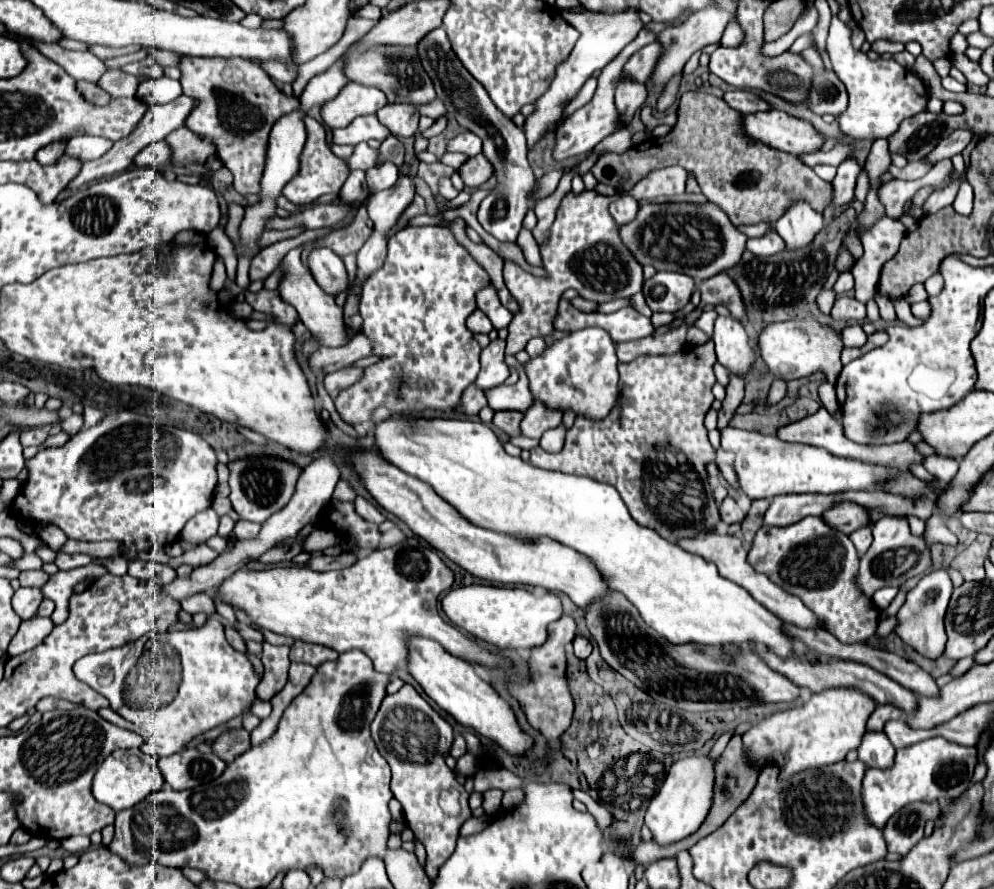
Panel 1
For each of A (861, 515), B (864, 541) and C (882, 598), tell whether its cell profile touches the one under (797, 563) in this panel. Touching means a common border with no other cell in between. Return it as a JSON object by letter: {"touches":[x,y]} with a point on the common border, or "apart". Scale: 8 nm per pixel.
{"A":{"touches":[832,527]},"B":{"touches":[854,545]},"C":{"touches":[875,604]}}

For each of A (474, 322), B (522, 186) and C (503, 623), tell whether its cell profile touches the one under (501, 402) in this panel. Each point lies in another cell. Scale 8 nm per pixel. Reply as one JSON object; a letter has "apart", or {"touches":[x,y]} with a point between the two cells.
{"A":"apart","B":"apart","C":"apart"}

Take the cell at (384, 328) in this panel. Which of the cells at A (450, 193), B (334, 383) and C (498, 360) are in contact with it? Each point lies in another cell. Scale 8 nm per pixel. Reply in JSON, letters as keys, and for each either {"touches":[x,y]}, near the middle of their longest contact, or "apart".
{"A":"apart","B":{"touches":[349,385]},"C":{"touches":[479,366]}}

